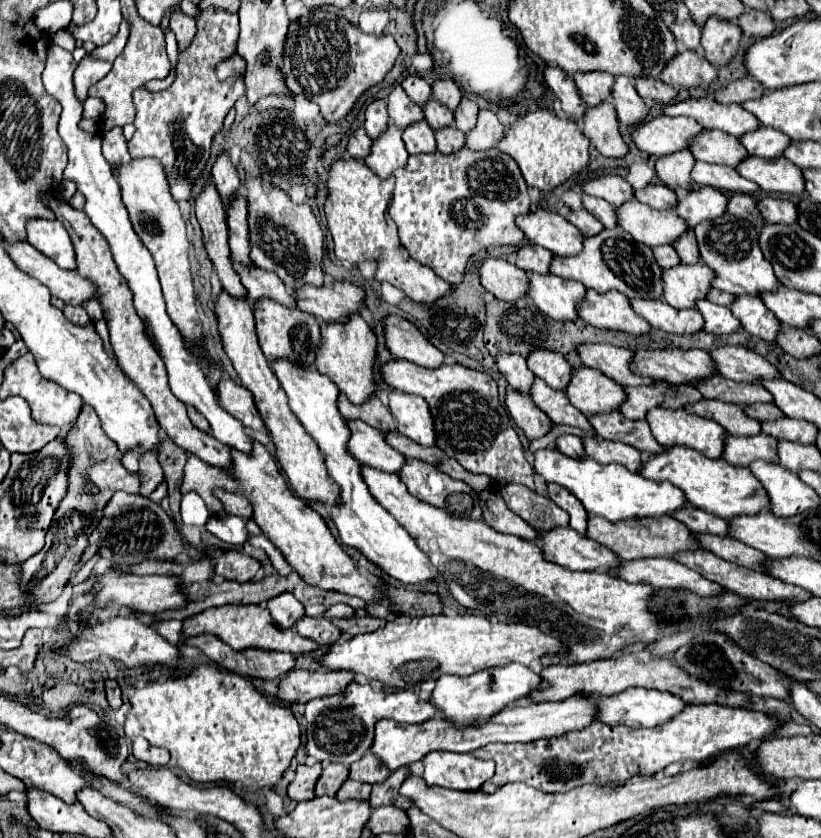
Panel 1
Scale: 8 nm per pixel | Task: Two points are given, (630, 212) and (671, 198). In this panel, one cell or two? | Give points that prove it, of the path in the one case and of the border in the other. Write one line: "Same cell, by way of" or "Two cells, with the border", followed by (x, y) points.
Two cells, with the border (634, 198), (637, 201), (640, 201), (641, 203), (647, 204), (649, 205), (649, 207), (658, 210), (675, 210)

